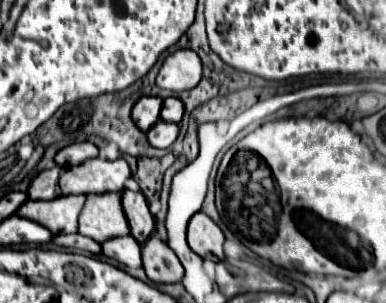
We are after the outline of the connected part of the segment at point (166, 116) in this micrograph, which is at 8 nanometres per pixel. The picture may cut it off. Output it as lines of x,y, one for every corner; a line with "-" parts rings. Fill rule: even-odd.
167,97
163,101
161,107
161,119
163,121
171,121
171,123
179,123
183,117
183,103
177,97

